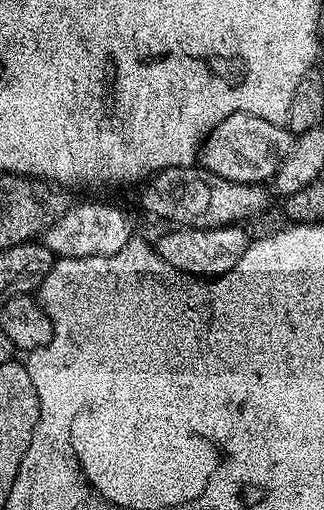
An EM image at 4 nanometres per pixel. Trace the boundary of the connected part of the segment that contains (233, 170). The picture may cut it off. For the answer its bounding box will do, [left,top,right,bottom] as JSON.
[198,112,293,184]

